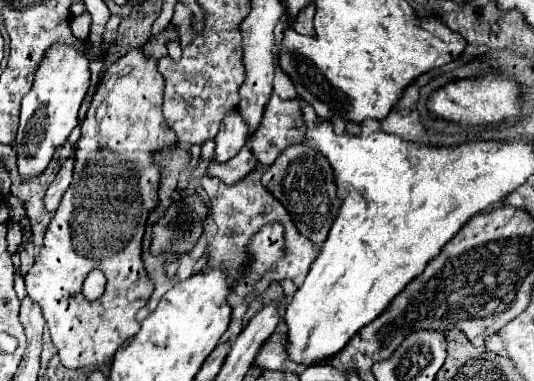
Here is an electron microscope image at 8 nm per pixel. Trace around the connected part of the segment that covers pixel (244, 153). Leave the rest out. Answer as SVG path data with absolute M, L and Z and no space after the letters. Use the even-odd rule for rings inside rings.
M244 146L234 158L230 158L228 162L216 162L214 158L208 162L208 176L216 176L226 184L236 184L238 180L242 180L244 176L248 176L252 170L256 170L258 162L254 158L254 154L250 152L248 146Z

